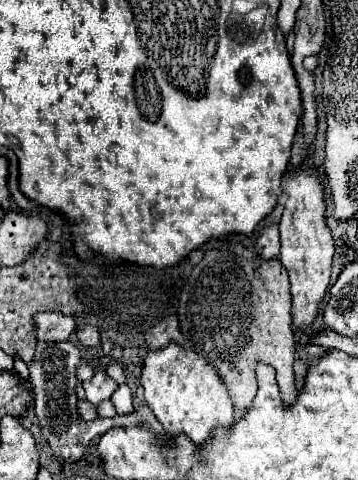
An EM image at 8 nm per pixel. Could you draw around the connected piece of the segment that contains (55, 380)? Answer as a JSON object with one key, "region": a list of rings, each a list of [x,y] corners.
{"region":[[[38,342],[34,358],[30,360],[30,382],[34,386],[34,410],[40,420],[40,428],[46,436],[46,442],[54,456],[62,460],[78,460],[90,440],[104,434],[108,426],[90,424],[78,414],[78,396],[76,386],[80,380],[76,378],[76,370],[82,362],[80,350],[70,342]]]}

